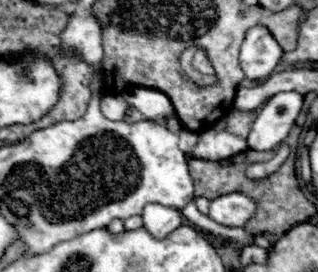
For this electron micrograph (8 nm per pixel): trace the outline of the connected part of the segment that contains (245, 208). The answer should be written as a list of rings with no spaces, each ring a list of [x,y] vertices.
[[[234,192],[234,194],[214,198],[210,202],[208,216],[222,226],[242,228],[250,220],[254,210],[256,210],[256,204],[248,196]]]

